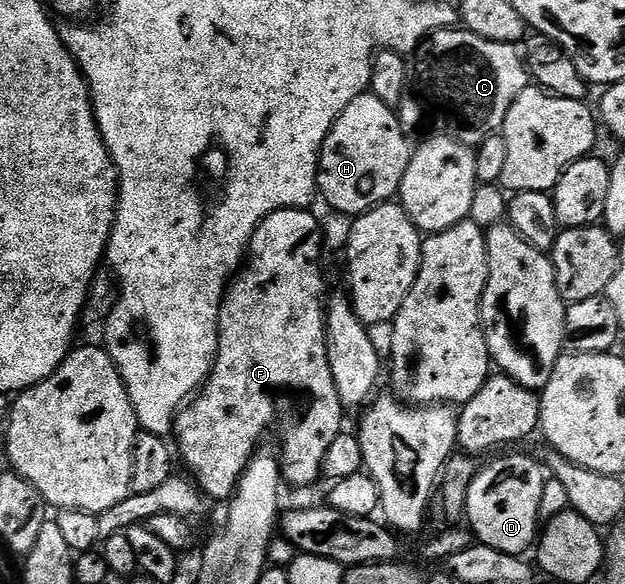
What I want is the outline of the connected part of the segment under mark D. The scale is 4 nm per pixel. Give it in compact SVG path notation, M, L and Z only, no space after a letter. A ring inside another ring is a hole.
M512 453L490 462L477 472L468 488L464 517L471 536L479 544L515 557L527 554L527 549L529 552L537 544L542 529L540 508L546 480L545 466L541 462L540 465L532 457Z

